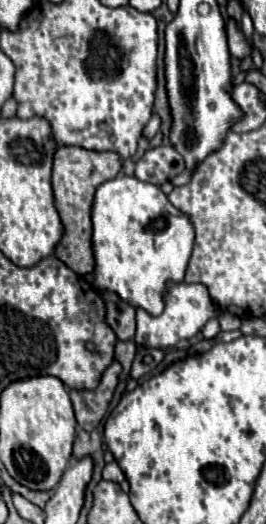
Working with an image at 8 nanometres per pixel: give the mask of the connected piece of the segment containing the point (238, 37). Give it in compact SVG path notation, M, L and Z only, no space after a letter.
M228 20L228 26L226 26L226 34L228 34L228 48L230 48L230 56L234 58L246 58L250 54L250 46L248 46L248 40L244 38L244 34L238 30L236 22L234 20Z

